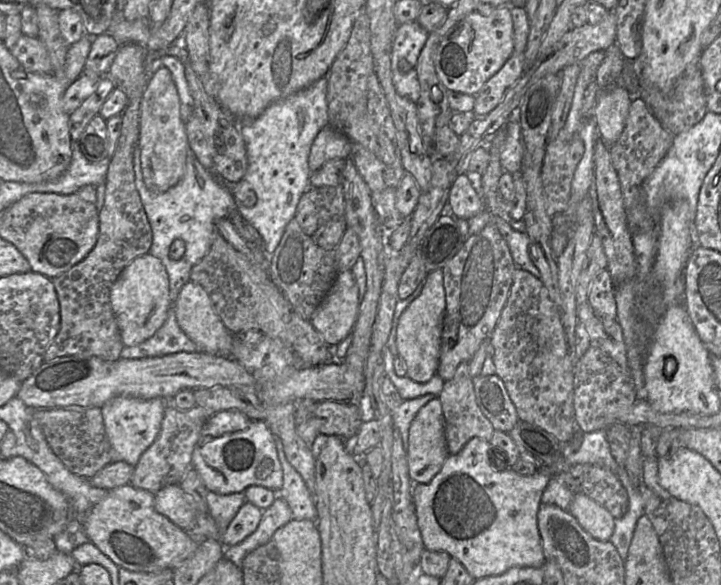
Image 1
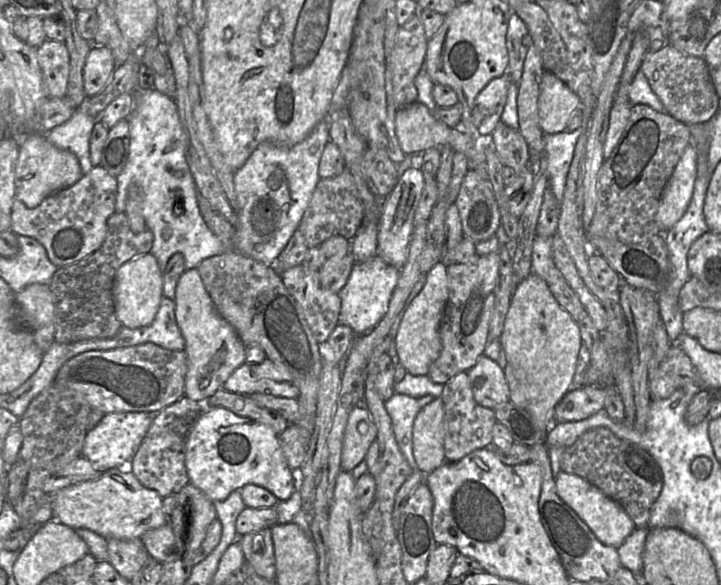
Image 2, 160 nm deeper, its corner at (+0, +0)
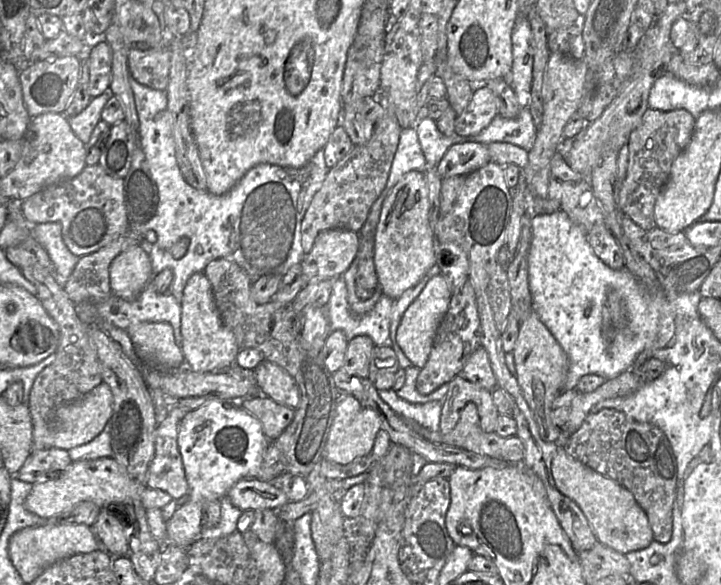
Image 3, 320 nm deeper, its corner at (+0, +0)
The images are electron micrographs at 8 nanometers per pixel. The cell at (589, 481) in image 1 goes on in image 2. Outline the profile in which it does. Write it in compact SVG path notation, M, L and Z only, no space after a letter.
M606 427L592 428L565 449L561 469L596 486L625 510L636 527L647 528L651 507L663 486L663 473L656 459L644 448L618 437Z

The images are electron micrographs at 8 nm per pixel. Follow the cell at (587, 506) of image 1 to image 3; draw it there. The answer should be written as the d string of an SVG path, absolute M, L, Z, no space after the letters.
M557 447L551 467L557 489L575 501L587 518L598 542L622 554L646 548L654 539L647 516L630 491L599 474Z

